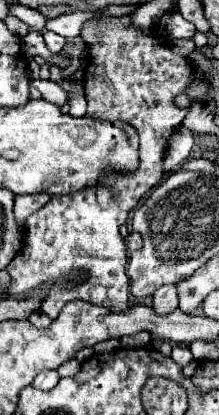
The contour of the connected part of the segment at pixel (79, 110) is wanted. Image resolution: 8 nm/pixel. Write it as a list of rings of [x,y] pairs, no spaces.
[[[76,90],[74,96],[68,96],[70,98],[70,110],[69,113],[72,116],[84,116],[86,114],[86,98],[80,90]]]

